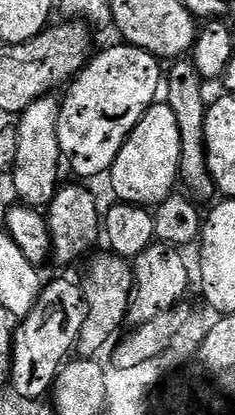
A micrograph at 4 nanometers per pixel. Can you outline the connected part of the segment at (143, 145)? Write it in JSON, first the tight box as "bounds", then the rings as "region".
{"bounds":[108,102,182,204],"region":[[[156,102],[136,124],[108,171],[108,178],[114,181],[115,199],[131,204],[163,202],[177,187],[175,184],[180,178],[181,160],[182,133],[176,112],[168,102]]]}

